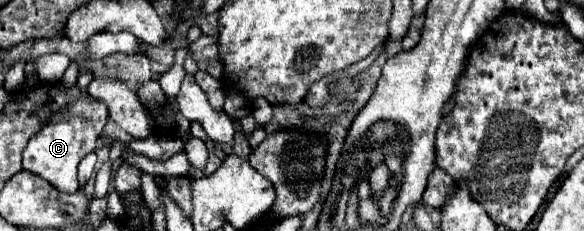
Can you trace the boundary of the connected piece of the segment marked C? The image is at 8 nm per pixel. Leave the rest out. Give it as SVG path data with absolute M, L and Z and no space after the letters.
M90 94L80 98L80 112L68 110L68 112L56 112L52 118L46 120L46 124L40 128L38 134L32 136L28 146L24 148L22 156L22 168L44 178L56 190L60 192L74 192L78 190L78 164L80 160L94 150L96 138L102 134L108 120L108 108L104 100L92 98Z

